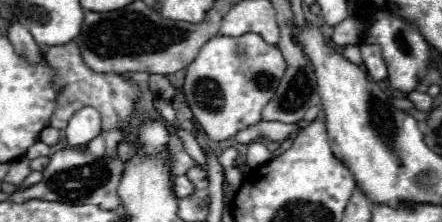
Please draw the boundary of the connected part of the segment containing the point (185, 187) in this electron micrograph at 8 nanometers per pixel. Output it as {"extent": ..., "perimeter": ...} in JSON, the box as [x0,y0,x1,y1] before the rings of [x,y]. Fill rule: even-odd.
{"extent":[172,175,194,199],"perimeter":[[[178,175],[178,177],[174,177],[174,181],[172,181],[172,191],[174,191],[176,197],[182,199],[182,197],[192,195],[192,193],[194,193],[194,187],[192,187],[192,183],[188,181],[186,175]]]}

